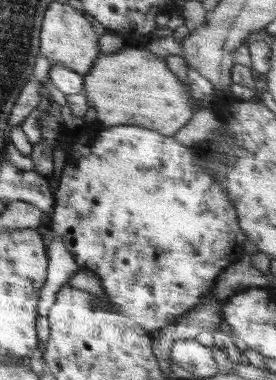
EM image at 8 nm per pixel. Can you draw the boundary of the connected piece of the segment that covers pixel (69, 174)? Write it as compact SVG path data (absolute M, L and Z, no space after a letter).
M128 125L128 127L98 127L98 131L94 131L94 135L89 137L77 135L73 141L71 154L66 159L59 187L54 194L55 205L48 220L46 233L60 235L68 252L74 256L74 261L78 264L79 269L90 270L99 275L102 288L108 295L110 304L114 308L118 308L120 313L130 315L131 319L149 334L158 331L158 329L164 329L164 327L174 327L182 315L202 303L206 293L210 295L217 285L218 275L230 264L236 263L242 256L245 235L238 223L236 208L230 202L228 194L222 189L222 185L208 171L204 171L198 165L194 151L190 147L175 141L173 136L164 137L158 131Z

